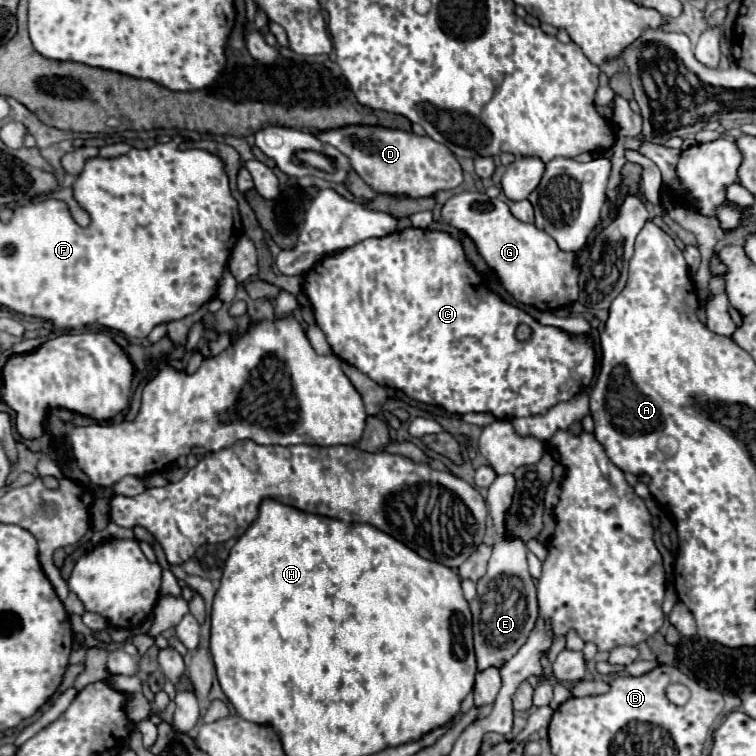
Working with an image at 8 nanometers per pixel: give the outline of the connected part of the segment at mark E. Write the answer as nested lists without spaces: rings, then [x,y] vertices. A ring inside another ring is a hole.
[[[498,475],[496,481],[488,487],[488,509],[496,527],[496,543],[492,545],[492,557],[488,561],[486,581],[478,581],[478,593],[470,601],[472,617],[474,617],[474,651],[478,661],[478,671],[496,665],[502,669],[508,663],[508,657],[514,657],[528,639],[528,633],[536,627],[538,621],[538,599],[536,585],[528,573],[526,565],[526,545],[524,541],[508,541],[504,537],[504,513],[508,513],[508,505],[512,505],[514,495],[514,477]]]

